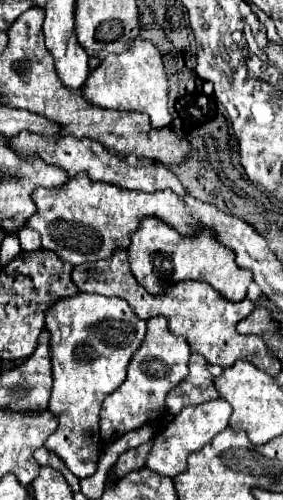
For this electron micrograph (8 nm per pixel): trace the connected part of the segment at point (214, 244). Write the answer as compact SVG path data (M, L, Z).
M154 215L142 217L138 229L132 233L128 261L134 277L148 293L160 293L166 285L178 281L196 280L210 283L222 297L228 297L228 301L242 301L248 285L252 283L252 273L236 265L234 251L224 249L224 245L214 237L212 229L182 235Z

